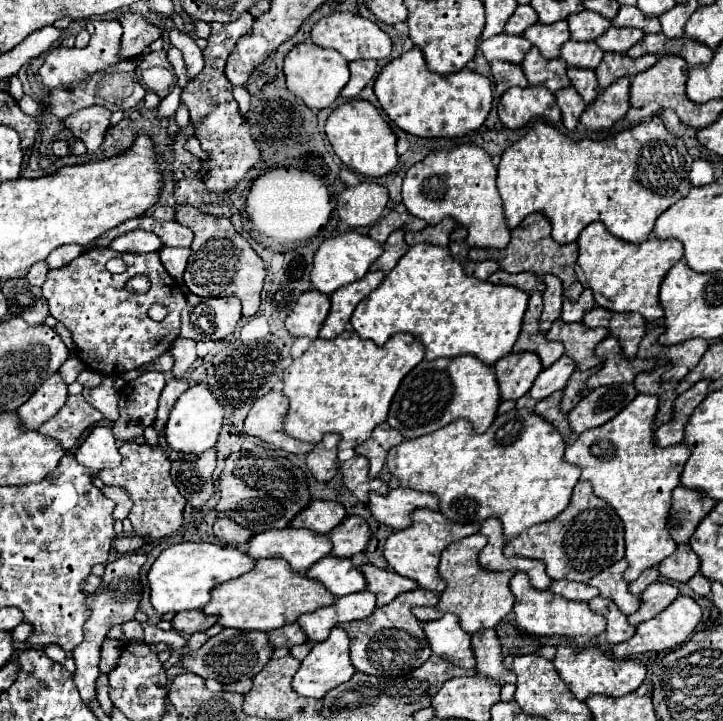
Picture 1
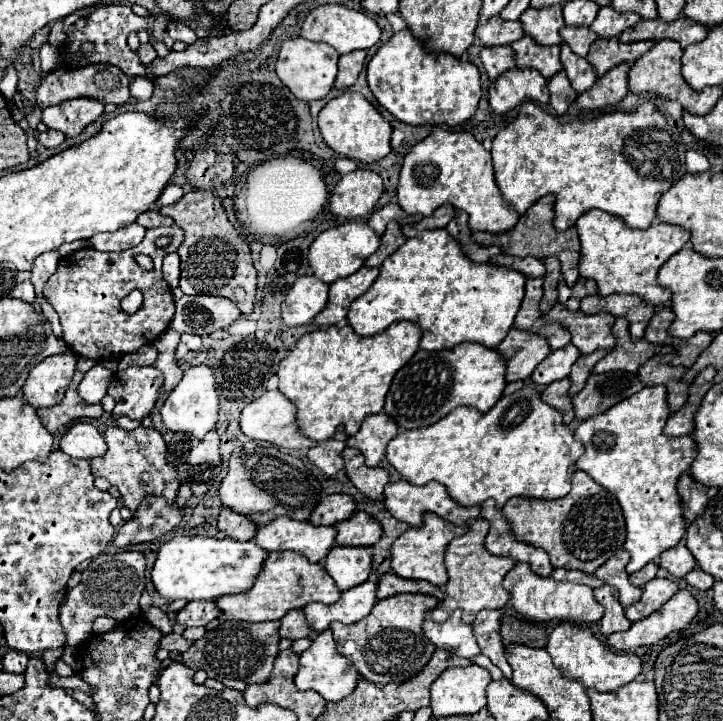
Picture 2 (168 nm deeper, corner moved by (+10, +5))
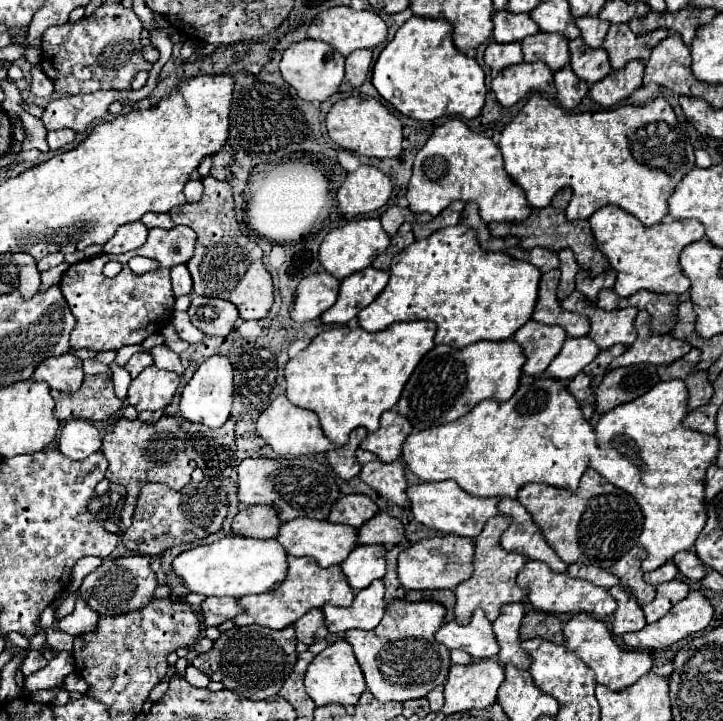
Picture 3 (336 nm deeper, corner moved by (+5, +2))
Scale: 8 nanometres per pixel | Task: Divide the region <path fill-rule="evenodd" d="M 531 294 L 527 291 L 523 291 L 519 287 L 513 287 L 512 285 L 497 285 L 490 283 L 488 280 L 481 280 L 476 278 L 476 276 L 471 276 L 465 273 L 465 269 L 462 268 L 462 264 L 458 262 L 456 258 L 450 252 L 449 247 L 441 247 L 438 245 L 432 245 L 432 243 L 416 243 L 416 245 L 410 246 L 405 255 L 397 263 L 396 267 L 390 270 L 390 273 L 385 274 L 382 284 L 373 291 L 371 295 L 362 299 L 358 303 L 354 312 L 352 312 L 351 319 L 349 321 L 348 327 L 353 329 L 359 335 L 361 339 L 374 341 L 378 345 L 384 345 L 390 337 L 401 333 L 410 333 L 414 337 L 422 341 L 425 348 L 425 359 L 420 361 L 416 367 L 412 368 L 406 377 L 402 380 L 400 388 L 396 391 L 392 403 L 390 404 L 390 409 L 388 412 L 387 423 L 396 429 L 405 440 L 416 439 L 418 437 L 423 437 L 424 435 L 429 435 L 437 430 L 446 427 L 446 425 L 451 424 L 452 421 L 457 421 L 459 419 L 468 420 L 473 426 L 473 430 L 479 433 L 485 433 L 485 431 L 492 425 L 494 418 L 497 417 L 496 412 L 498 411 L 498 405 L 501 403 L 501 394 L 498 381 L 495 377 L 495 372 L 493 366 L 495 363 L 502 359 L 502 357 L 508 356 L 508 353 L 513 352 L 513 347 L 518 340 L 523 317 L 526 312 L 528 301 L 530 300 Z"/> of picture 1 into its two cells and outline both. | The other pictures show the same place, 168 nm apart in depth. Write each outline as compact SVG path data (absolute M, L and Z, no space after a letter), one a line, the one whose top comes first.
M416 243L410 246L396 267L385 274L382 284L358 303L348 327L361 339L374 341L378 345L384 345L393 335L410 333L422 341L428 361L467 354L478 357L484 364L494 366L499 359L513 352L530 296L519 287L497 285L468 275L449 247Z
M467 354L432 361L425 358L402 380L390 404L387 423L405 440L429 435L459 419L468 420L473 430L482 434L497 417L500 403L500 388L493 366Z

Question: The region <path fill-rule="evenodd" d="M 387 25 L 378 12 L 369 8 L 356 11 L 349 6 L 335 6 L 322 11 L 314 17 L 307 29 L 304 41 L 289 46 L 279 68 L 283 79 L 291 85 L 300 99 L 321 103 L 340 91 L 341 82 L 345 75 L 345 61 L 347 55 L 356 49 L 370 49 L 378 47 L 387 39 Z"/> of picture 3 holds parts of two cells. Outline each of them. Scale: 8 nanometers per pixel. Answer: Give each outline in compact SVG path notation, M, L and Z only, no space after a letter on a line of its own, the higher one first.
M335 6L322 11L322 13L314 17L307 29L307 38L324 41L324 43L332 45L334 49L337 49L346 58L356 49L373 50L378 47L380 43L387 39L387 29L384 19L372 9L366 7L363 10L356 11L349 6Z
M306 38L285 50L279 68L283 79L297 91L300 99L319 104L340 91L345 75L345 61L346 58L332 45Z

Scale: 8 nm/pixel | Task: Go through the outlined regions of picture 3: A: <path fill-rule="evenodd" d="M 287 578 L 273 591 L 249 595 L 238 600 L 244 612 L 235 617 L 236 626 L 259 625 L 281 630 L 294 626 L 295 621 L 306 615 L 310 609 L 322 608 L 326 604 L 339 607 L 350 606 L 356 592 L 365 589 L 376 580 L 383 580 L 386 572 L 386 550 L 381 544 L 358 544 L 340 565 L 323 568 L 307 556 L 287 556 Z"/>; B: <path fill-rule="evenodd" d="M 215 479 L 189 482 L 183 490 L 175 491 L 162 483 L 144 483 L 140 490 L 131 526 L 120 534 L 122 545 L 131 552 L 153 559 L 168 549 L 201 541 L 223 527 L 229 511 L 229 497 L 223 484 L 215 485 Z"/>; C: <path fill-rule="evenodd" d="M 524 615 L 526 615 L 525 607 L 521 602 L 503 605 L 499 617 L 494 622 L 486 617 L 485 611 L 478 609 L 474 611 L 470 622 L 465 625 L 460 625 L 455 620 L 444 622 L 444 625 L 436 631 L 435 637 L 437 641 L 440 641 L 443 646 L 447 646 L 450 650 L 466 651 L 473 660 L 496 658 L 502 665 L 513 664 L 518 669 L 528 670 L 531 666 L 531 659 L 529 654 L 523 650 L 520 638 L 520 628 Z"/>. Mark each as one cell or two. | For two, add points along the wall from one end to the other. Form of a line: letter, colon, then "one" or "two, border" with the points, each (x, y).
A: two, border (340, 565), (346, 581), (355, 592)
B: one
C: two, border (493, 622), (494, 637), (499, 648), (497, 658)

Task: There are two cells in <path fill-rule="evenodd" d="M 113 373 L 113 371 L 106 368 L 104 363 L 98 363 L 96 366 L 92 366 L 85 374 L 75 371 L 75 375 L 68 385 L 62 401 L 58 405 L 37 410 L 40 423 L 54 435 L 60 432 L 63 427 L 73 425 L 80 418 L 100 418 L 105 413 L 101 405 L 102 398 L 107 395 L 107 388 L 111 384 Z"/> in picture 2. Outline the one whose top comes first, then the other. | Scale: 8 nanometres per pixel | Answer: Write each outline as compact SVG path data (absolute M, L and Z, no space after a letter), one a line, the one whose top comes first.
M104 363L92 366L77 386L78 395L86 404L101 404L107 395L107 388L111 384L113 371L106 368Z
M75 371L72 381L66 389L62 401L58 405L37 410L37 416L44 428L52 435L60 432L63 427L73 425L80 418L100 418L105 411L101 404L86 404L78 395L77 386L83 373Z

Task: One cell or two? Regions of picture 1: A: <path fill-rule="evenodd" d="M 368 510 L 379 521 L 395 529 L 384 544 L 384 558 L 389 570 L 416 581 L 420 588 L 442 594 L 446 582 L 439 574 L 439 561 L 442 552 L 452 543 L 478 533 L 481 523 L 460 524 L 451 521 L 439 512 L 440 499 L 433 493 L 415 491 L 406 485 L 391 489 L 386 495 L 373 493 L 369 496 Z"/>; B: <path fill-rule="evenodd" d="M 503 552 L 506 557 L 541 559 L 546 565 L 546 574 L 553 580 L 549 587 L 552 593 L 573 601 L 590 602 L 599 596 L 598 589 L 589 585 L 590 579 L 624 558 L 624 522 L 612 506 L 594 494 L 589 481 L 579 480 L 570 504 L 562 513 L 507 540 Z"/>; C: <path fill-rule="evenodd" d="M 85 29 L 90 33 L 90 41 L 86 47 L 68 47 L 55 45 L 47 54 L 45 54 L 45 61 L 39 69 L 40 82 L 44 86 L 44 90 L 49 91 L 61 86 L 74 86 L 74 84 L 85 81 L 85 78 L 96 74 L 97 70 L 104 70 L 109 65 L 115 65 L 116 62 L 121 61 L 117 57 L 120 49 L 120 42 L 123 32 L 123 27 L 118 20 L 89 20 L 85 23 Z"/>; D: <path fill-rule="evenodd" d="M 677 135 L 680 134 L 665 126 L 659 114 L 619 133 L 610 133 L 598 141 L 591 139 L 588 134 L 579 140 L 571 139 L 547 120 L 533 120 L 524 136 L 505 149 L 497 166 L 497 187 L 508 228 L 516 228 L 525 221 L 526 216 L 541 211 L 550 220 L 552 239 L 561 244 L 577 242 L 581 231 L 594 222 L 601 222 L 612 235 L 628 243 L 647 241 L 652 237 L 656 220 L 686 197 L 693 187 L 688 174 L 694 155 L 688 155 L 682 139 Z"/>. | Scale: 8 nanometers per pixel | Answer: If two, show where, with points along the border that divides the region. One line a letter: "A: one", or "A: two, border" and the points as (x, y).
A: two, border (438, 511), (424, 507), (417, 508), (410, 515), (412, 523), (405, 528), (395, 531)
B: two, border (553, 580), (567, 578), (569, 580), (588, 582)
C: one
D: one

